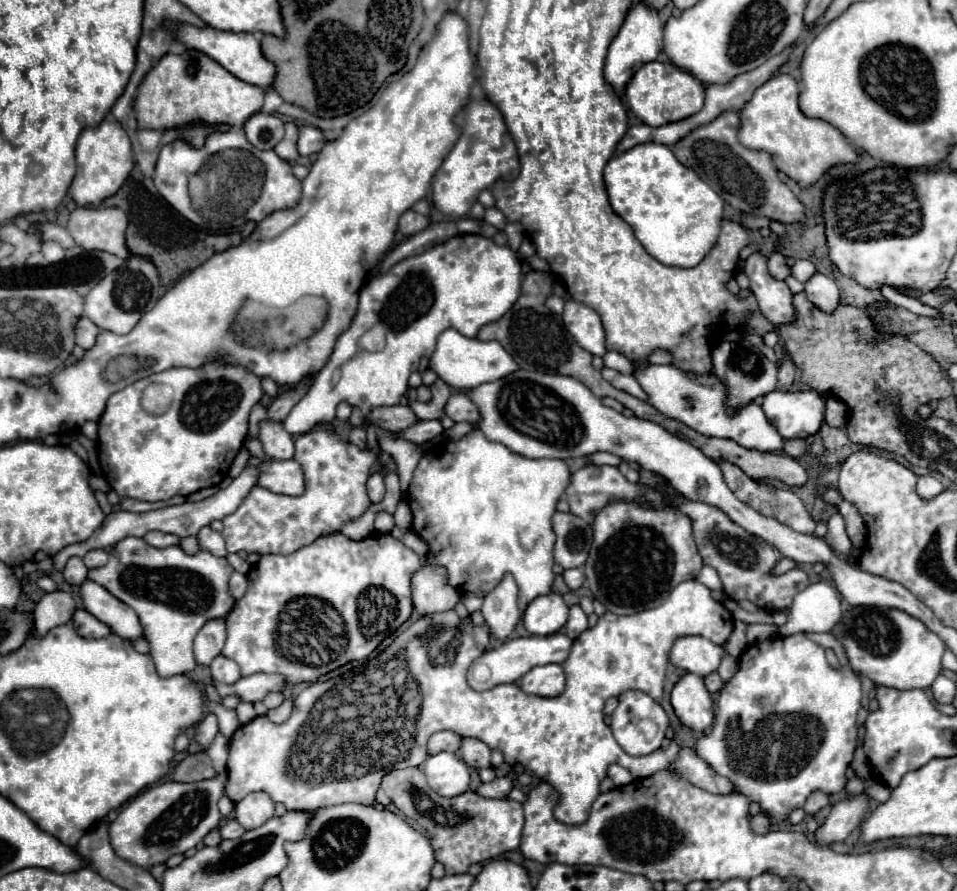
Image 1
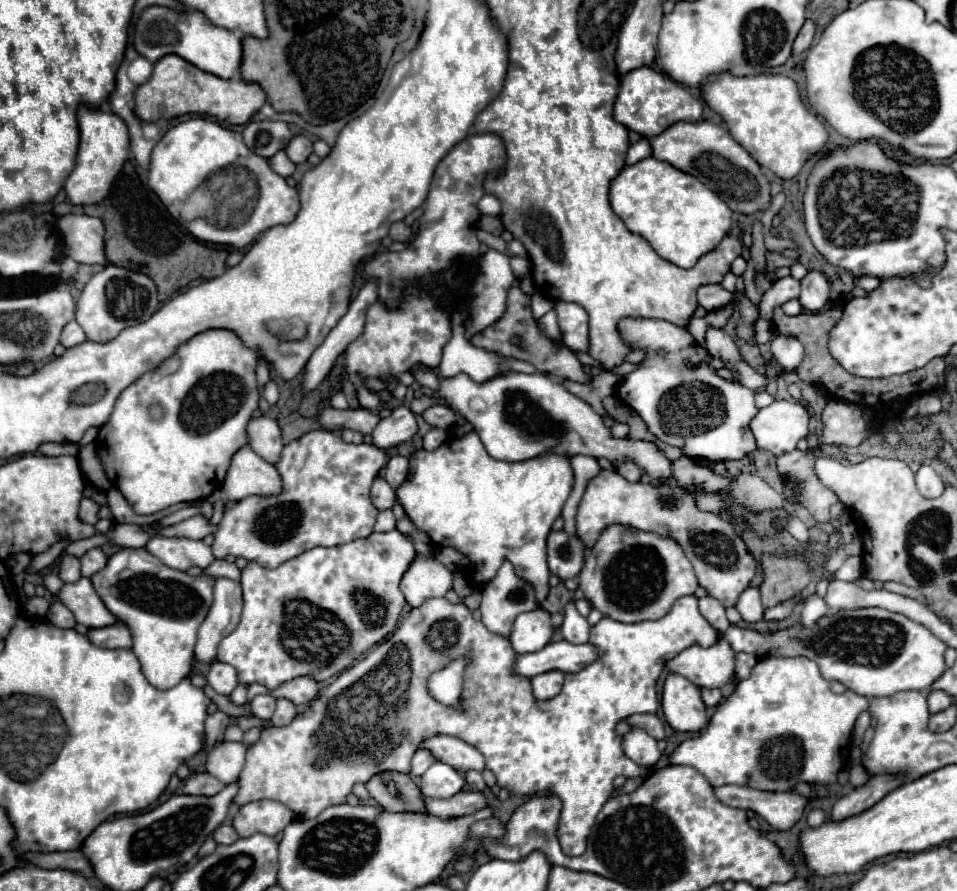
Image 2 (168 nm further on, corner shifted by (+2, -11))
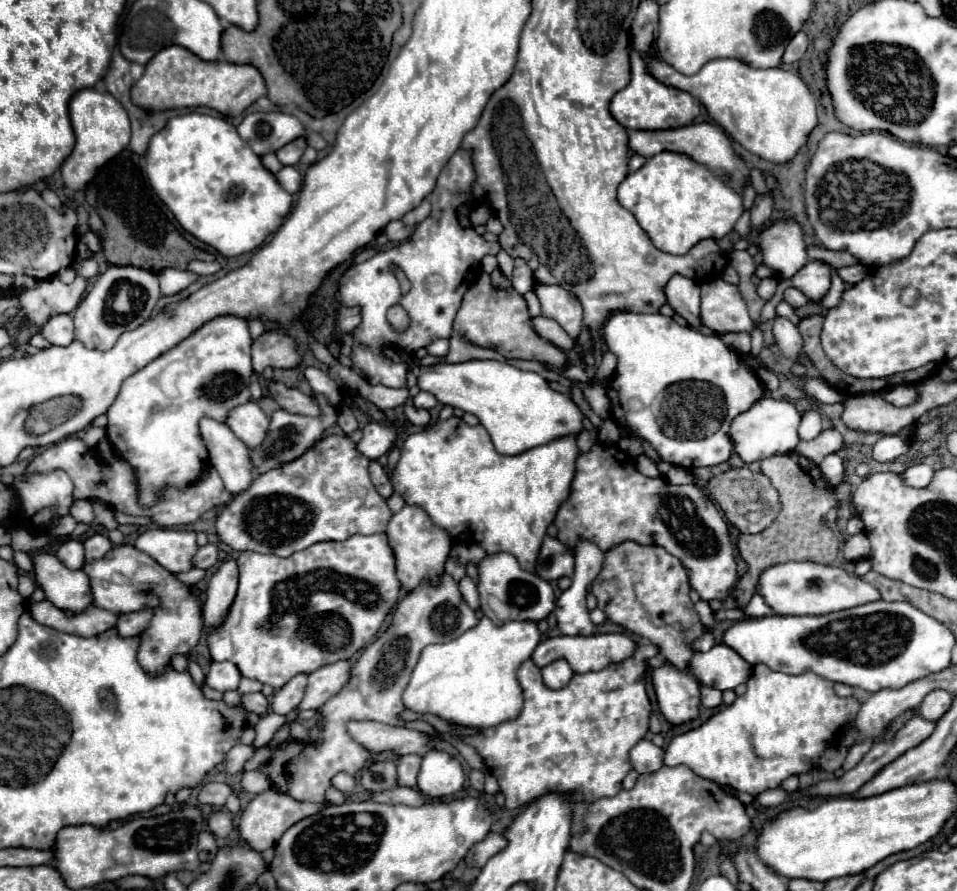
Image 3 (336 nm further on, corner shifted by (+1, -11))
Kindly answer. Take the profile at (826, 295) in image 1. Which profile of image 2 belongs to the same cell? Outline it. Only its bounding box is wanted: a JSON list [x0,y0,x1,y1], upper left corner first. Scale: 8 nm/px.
[799,272,829,312]

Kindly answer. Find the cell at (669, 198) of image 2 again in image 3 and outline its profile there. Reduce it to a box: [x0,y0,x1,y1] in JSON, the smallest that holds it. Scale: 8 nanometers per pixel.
[618,152,744,254]

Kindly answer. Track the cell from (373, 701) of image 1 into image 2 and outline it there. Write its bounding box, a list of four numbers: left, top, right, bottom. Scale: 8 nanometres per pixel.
[233,596,719,856]

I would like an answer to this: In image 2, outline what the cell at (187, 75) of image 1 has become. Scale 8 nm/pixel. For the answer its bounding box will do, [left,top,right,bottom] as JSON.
[135,54,265,126]

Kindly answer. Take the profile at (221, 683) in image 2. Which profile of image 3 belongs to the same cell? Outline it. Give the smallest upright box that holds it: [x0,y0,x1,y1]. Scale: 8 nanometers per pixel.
[206,662,242,692]

